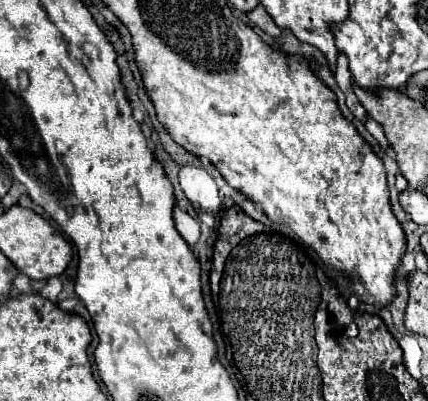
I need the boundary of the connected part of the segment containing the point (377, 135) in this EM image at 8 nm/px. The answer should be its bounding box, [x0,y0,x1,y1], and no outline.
[365,116,389,150]

